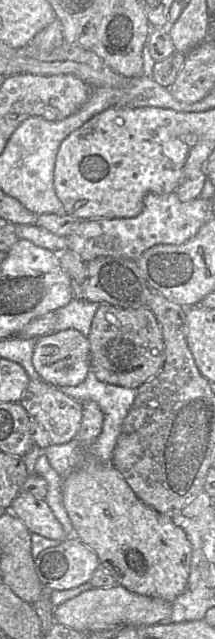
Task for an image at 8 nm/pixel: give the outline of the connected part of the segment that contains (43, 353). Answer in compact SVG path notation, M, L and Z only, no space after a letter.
M66 329L38 337L35 339L32 363L43 381L57 387L79 385L91 369L88 336L75 329Z

